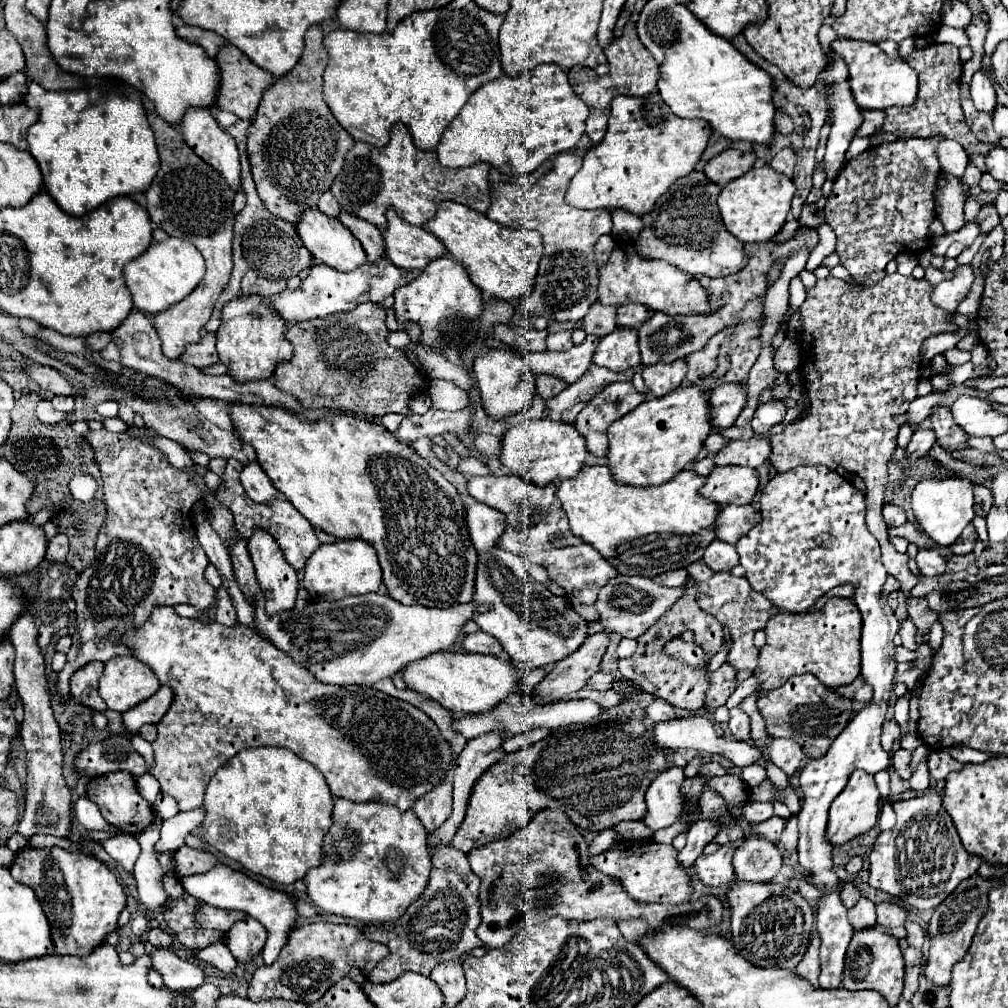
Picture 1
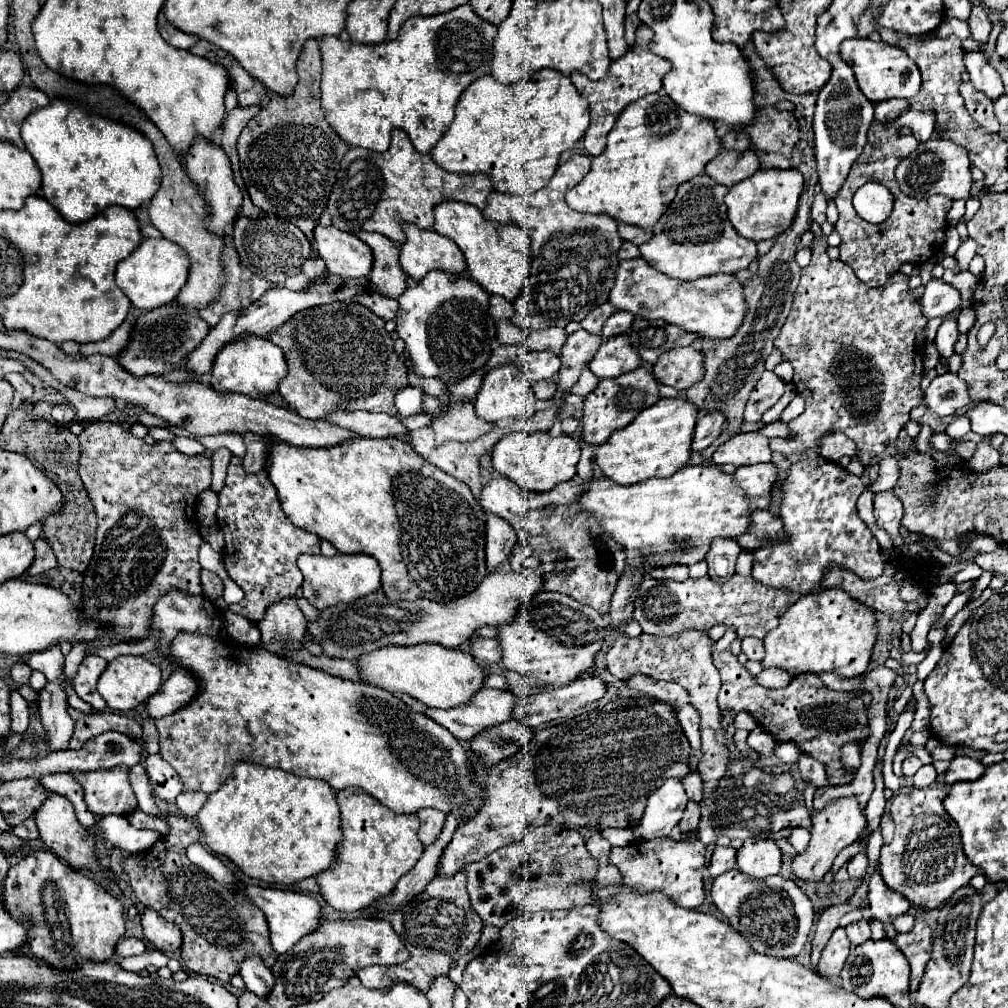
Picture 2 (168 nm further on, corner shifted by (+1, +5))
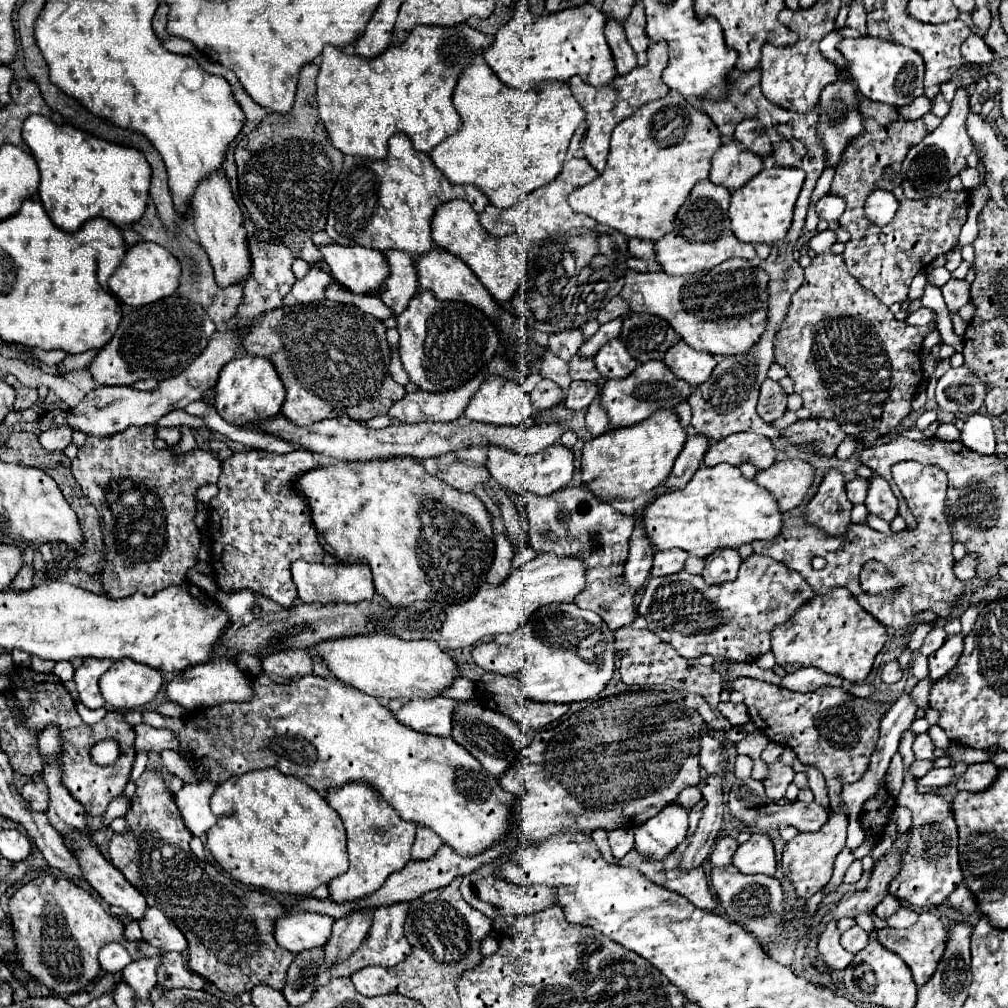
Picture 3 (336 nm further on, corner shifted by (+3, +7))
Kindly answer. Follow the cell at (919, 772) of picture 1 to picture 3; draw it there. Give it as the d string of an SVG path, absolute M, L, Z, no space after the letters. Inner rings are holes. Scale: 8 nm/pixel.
M934 769L928 775L920 777L920 787L922 789L940 789L948 787L954 781L954 769Z

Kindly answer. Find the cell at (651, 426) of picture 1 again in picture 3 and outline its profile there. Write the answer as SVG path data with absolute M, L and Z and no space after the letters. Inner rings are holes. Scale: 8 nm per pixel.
M658 411L638 425L612 429L604 435L590 439L584 445L582 483L594 493L594 497L598 495L600 501L636 499L638 495L650 493L666 481L684 443L686 431L672 411Z

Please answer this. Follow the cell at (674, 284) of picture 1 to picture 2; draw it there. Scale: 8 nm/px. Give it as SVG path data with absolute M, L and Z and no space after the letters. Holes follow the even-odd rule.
M642 257L620 261L608 303L612 303L616 309L630 311L642 319L662 319L666 323L678 325L686 331L710 339L732 337L746 313L740 277L712 275L696 281L680 281L656 271L654 267L644 263Z

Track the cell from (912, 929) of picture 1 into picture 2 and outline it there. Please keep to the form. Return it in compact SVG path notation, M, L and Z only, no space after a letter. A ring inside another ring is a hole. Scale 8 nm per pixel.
M906 913L906 915L898 917L892 925L894 925L894 929L896 929L898 933L906 933L906 931L910 931L910 929L914 927L914 917L912 917L910 913Z

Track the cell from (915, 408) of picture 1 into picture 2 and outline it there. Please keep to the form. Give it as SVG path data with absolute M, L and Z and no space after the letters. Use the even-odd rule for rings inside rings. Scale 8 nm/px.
M944 373L934 377L930 387L924 393L924 403L930 411L938 415L952 415L958 409L972 403L966 391L966 383L958 379L954 373Z

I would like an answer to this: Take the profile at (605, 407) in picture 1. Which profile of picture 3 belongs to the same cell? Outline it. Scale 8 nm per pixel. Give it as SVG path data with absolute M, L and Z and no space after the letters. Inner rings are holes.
M646 361L638 365L630 377L608 379L600 393L600 399L602 407L610 417L610 423L614 427L628 427L648 419L658 409L674 409L678 403L686 401L690 393L694 393L694 387L674 377L674 373L664 365L664 361Z

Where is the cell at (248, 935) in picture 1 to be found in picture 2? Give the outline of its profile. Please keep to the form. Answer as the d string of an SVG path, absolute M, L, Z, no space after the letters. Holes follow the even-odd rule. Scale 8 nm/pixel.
M248 955L240 963L240 977L246 983L246 989L260 995L260 997L268 995L274 985L272 971L264 965L264 961L258 955Z

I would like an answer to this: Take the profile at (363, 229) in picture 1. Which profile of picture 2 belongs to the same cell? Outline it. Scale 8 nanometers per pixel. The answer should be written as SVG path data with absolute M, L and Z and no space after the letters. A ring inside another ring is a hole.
M360 231L356 235L374 253L374 265L372 265L372 275L370 275L372 289L386 297L402 295L402 291L408 287L408 283L406 283L406 275L398 263L398 245L380 233Z

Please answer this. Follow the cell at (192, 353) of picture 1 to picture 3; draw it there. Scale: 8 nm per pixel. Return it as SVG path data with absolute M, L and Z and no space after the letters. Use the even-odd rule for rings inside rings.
M174 293L166 299L128 311L112 341L98 351L90 363L90 373L98 385L132 385L140 379L170 379L180 375L194 361L216 333L216 325L198 303Z

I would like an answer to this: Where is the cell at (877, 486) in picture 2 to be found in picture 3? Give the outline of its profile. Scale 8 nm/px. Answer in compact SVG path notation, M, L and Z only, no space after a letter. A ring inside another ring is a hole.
M854 479L854 481L850 481L848 485L846 485L846 493L848 493L848 497L850 497L850 501L854 503L854 505L858 505L858 503L864 503L864 499L866 499L866 493L868 493L868 483L866 483L868 479Z

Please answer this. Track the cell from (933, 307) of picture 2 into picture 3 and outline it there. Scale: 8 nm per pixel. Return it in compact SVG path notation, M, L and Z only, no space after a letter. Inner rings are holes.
M920 307L916 313L908 315L906 323L908 323L908 325L916 325L916 327L920 327L920 325L928 325L928 323L934 321L934 319L936 319L934 311L930 311L930 309L926 309L926 307Z

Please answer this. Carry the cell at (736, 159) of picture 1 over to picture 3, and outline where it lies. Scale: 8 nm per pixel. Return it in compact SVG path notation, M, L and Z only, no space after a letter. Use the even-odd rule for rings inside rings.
M732 141L728 145L722 145L714 155L710 181L736 191L762 169L762 157L746 151L744 145L738 145L738 141Z

